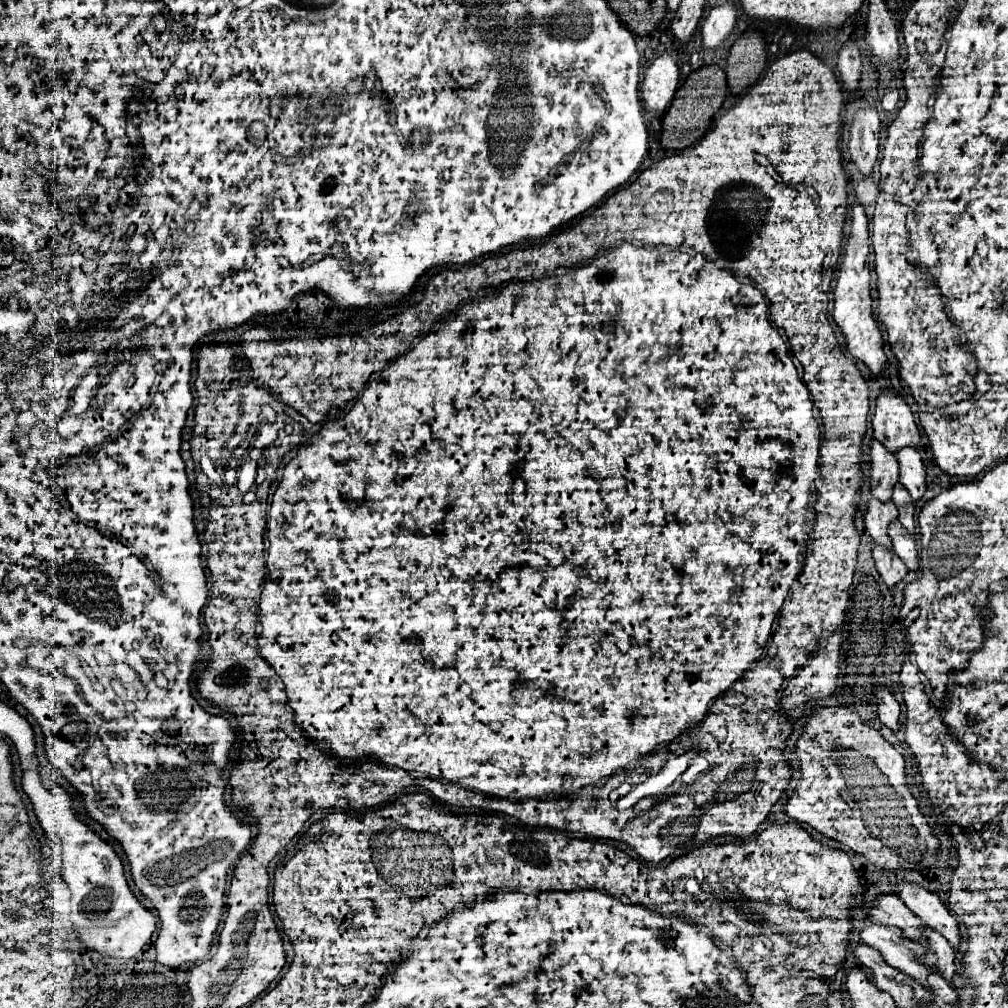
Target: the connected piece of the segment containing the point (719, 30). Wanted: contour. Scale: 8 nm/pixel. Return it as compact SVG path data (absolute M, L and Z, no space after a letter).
M732 3L714 7L710 15L704 19L700 35L702 35L702 47L704 49L716 49L720 43L726 41L726 37L732 33L736 25L736 9Z

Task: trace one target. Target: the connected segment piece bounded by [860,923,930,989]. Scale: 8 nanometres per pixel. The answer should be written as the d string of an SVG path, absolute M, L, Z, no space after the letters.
M874 923L866 925L866 929L860 933L860 939L862 943L880 951L880 955L890 967L910 975L924 989L930 989L930 985L926 983L930 975L930 967L924 967L924 963L920 961L922 945L904 939L902 931L896 931L896 927L884 927Z

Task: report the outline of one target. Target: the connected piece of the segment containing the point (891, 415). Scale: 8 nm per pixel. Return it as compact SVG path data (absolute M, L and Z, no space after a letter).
M882 391L876 399L872 417L874 439L880 441L890 453L898 453L902 447L920 447L920 433L910 407L894 391Z

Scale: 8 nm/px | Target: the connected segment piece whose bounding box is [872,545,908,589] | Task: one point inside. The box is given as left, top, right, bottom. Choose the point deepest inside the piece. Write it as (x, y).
(892, 570)

